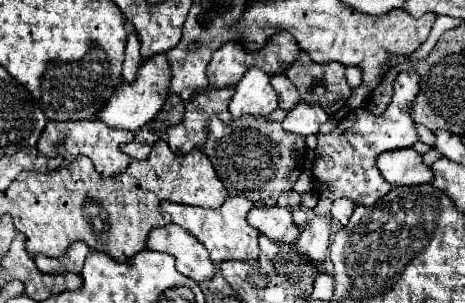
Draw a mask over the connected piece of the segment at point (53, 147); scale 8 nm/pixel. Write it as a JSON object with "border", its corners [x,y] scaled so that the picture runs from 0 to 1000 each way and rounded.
{"border":[[[105,399],[97,413],[97,432],[88,439],[88,459],[80,465],[80,492],[101,512],[101,518],[118,518],[118,512],[135,512],[144,531],[157,531],[170,505],[187,512],[204,558],[222,578],[247,578],[256,564],[269,564],[269,551],[277,545],[282,518],[269,512],[256,479],[260,472],[277,472],[286,465],[286,439],[282,432],[265,432],[265,426],[243,426],[222,413],[217,399]]]}

